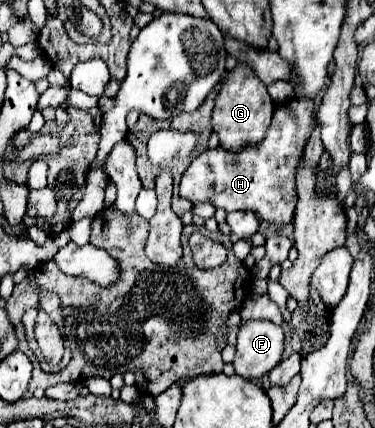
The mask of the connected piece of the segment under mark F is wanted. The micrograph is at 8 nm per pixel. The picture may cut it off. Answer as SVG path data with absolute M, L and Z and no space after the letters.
M271 320L241 322L233 368L243 378L261 378L281 362L283 328Z

